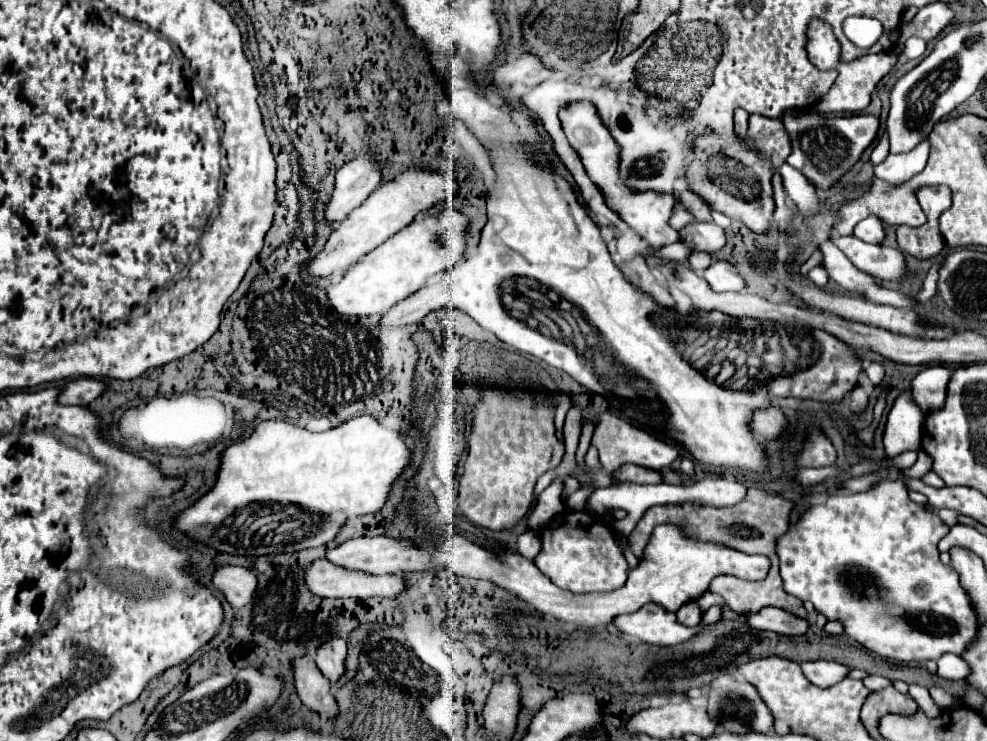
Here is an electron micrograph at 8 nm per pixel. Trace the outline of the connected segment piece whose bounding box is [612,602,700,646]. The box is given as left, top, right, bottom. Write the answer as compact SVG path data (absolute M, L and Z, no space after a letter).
M648 602L648 606L642 606L632 614L622 614L612 622L624 636L632 636L654 646L680 644L700 630L678 624L672 612L664 610L662 606L656 606L654 602Z

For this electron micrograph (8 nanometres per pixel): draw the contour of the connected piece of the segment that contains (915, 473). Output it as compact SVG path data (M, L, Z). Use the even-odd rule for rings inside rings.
M920 452L916 464L914 464L912 468L908 468L908 470L902 470L902 476L906 476L906 478L920 478L920 476L924 476L926 472L930 472L930 468L932 468L930 456L924 454L924 452Z

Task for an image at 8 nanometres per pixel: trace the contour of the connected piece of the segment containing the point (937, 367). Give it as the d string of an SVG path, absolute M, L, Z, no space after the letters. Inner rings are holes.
M934 364L918 372L918 376L912 380L912 396L916 404L922 408L924 416L944 404L948 378L950 378L950 370L942 364Z

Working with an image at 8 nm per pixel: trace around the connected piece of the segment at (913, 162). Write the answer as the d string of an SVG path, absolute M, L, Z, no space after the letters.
M928 140L920 142L914 150L904 154L888 154L880 166L874 168L874 176L890 184L904 184L912 176L920 174L928 160Z

